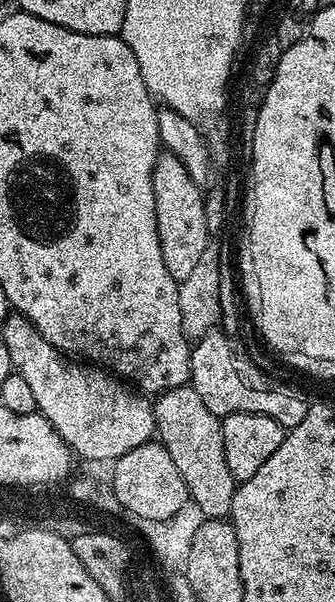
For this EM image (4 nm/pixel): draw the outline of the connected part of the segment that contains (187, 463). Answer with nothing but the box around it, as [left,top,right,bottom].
[154,385,237,519]

